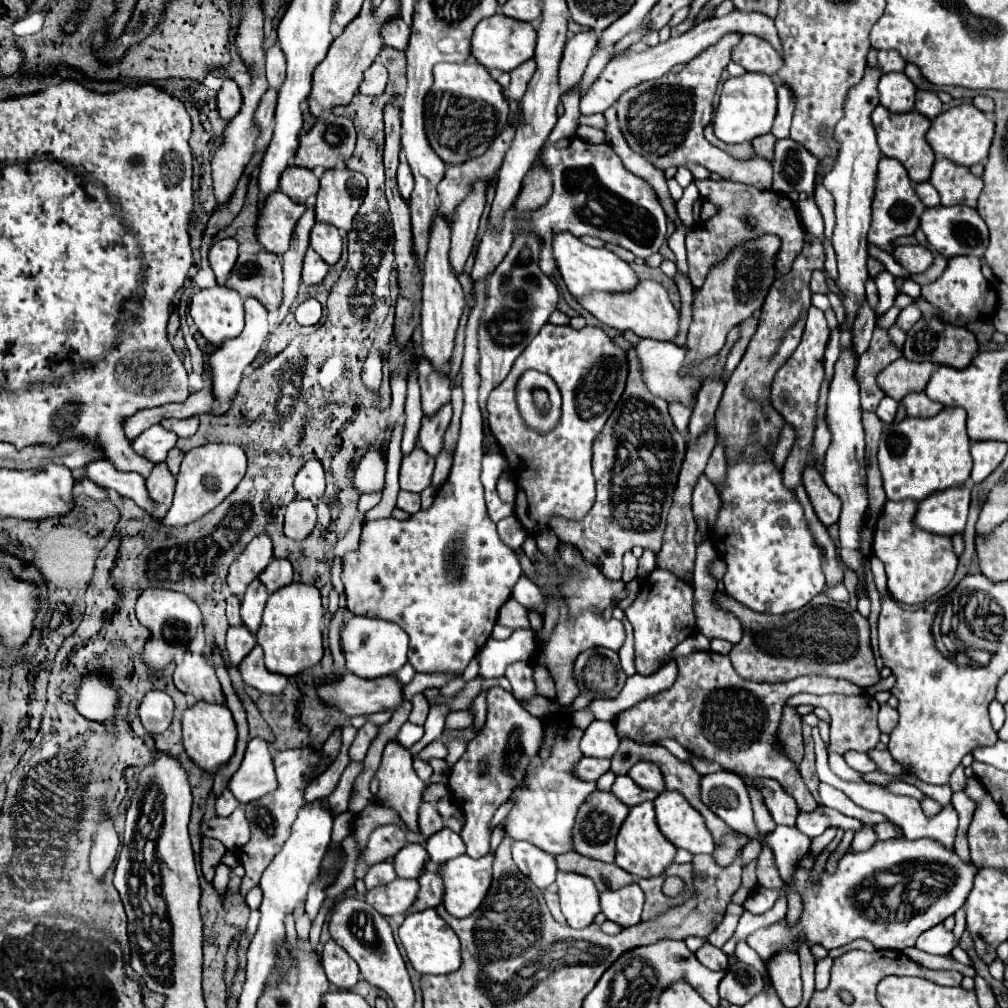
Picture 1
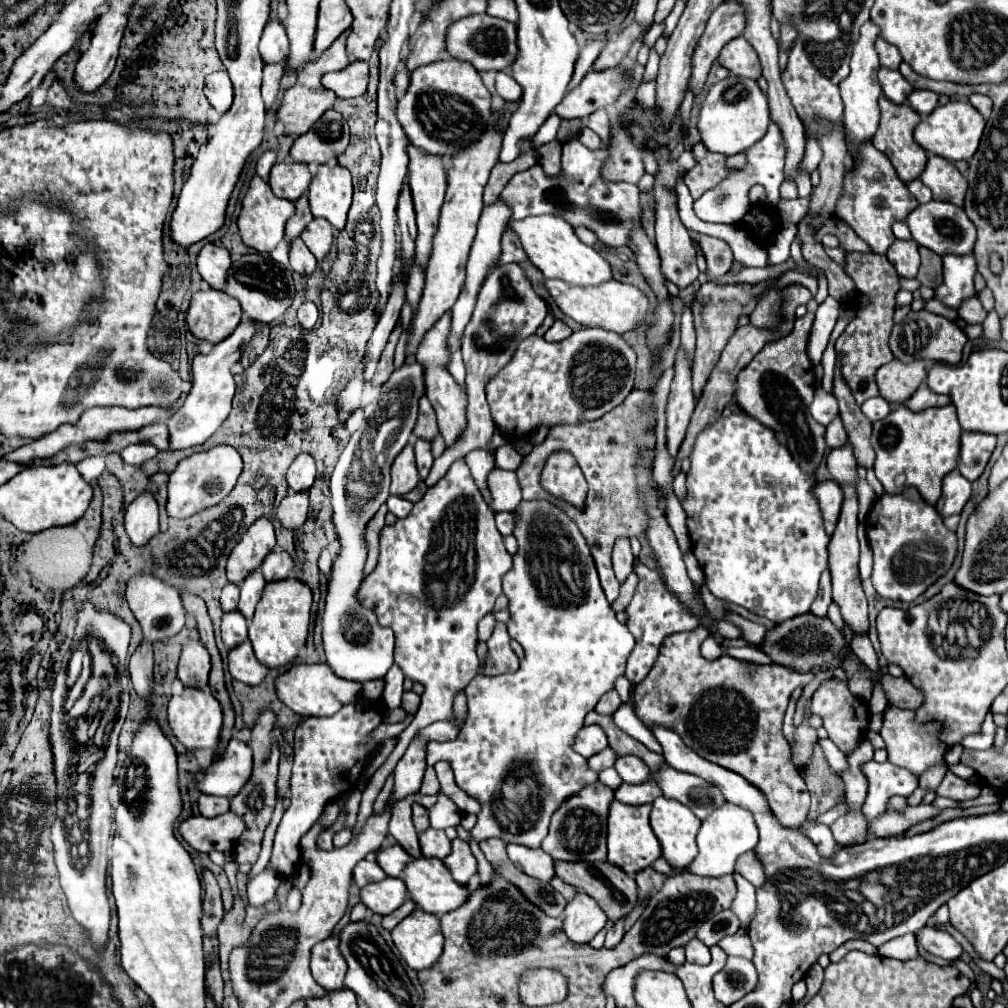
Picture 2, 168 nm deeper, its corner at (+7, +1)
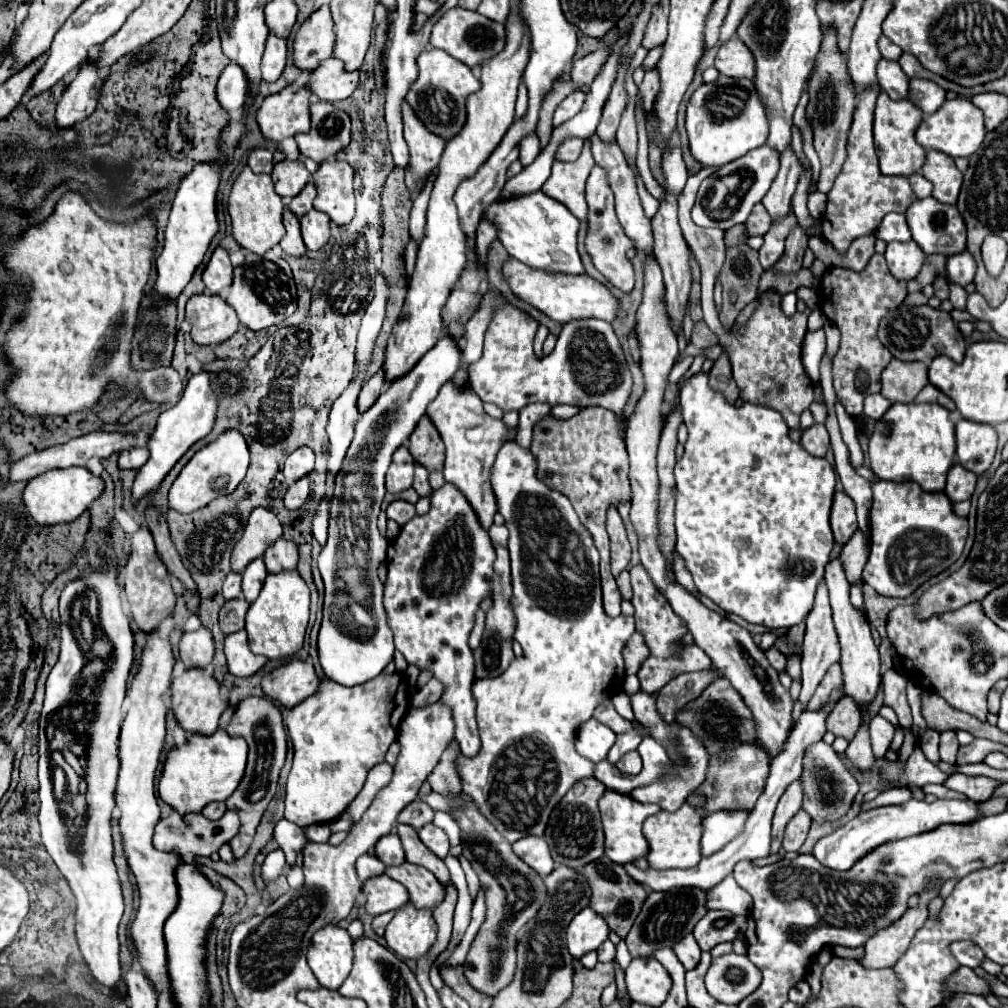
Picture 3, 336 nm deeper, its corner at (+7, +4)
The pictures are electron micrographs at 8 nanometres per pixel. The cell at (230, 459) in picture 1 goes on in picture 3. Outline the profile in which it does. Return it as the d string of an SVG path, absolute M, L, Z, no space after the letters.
M228 429L216 437L216 441L204 445L200 451L194 453L194 457L186 463L178 479L174 481L170 489L170 507L178 513L194 513L202 507L206 507L210 501L232 493L238 483L244 479L246 469L250 465L250 453L246 439L238 429Z

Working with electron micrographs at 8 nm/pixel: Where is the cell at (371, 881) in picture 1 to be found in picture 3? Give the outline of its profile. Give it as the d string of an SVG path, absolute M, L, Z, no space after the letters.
M366 853L362 855L358 861L356 861L356 871L358 871L358 877L360 881L366 881L370 877L376 877L376 875L382 875L386 869L386 865L372 853Z

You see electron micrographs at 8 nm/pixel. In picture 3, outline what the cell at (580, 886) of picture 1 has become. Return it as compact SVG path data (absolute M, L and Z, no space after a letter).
M590 907L574 917L568 927L568 951L574 959L584 957L590 951L596 951L610 935L610 929L602 917L598 917Z

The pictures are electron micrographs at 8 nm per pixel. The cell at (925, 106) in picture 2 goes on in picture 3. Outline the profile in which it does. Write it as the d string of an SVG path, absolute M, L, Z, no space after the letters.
M910 79L910 101L924 113L934 113L946 99L946 91L928 79Z

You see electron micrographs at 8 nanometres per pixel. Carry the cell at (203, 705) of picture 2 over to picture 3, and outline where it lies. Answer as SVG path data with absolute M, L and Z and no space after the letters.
M200 667L186 669L182 675L172 679L172 711L186 733L212 735L218 729L218 721L226 711L226 705L228 703L220 693L220 683Z

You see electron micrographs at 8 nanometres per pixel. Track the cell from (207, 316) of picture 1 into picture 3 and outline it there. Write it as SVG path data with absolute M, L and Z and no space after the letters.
M194 295L186 303L186 321L198 345L218 345L238 331L238 317L218 295Z

